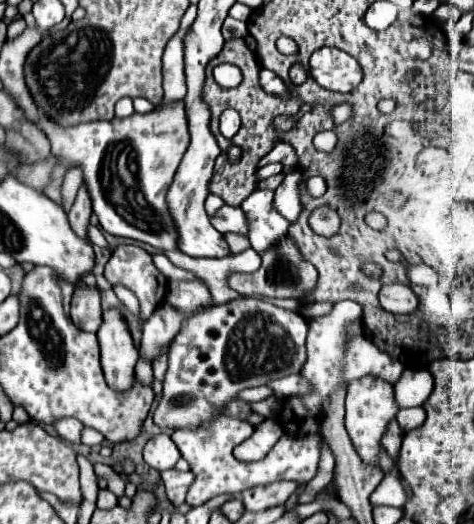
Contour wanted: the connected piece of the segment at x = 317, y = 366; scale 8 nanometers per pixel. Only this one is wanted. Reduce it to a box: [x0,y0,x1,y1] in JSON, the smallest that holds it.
[172,301,404,507]

